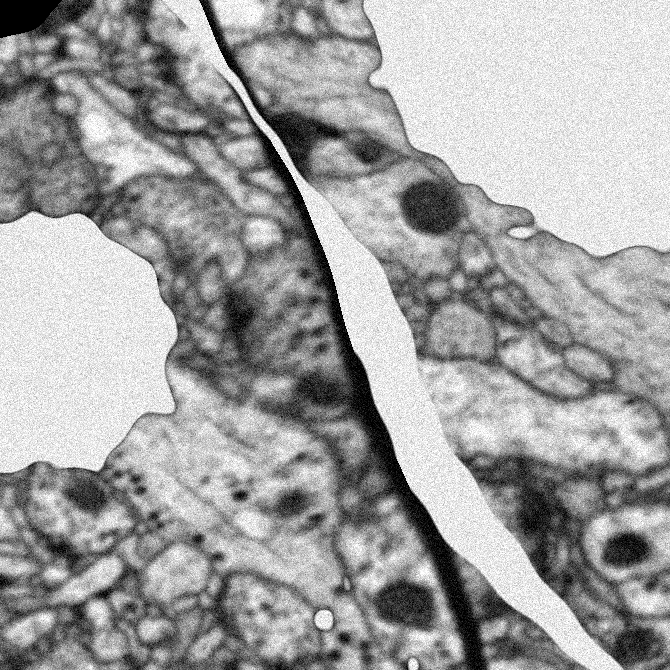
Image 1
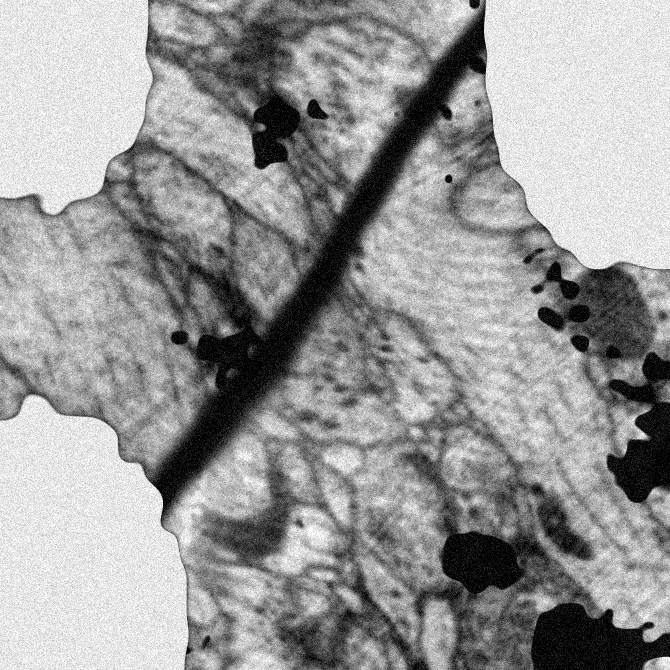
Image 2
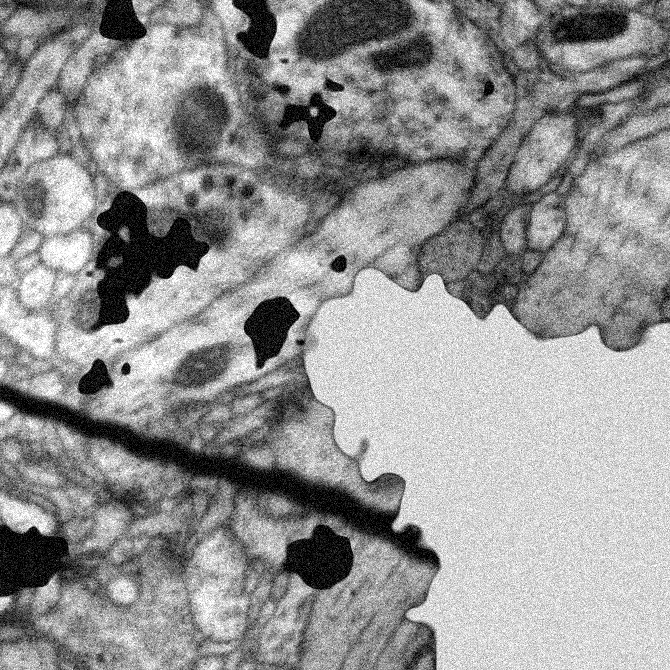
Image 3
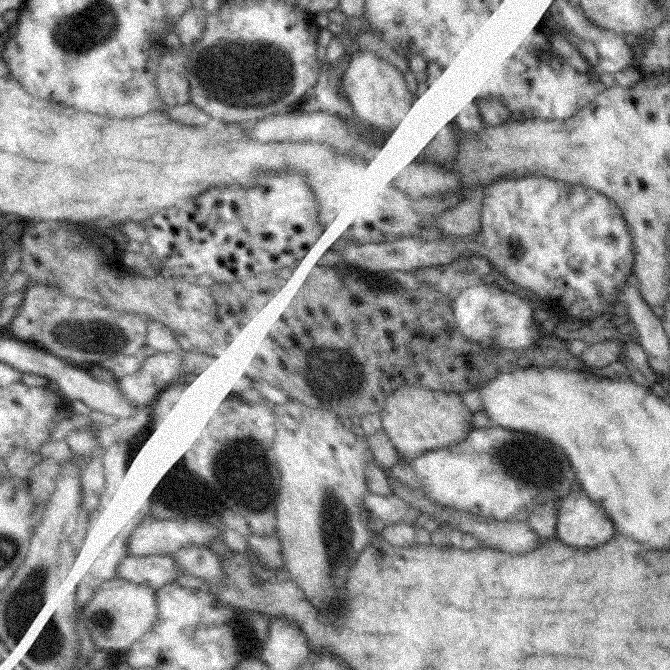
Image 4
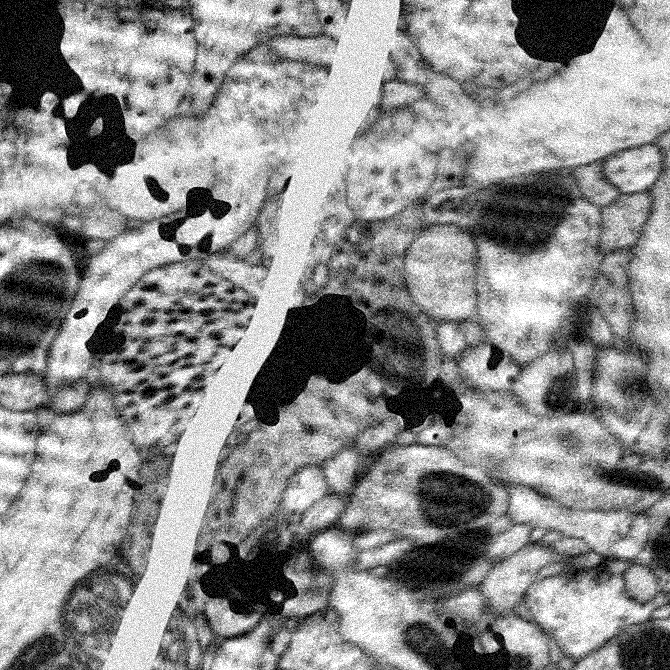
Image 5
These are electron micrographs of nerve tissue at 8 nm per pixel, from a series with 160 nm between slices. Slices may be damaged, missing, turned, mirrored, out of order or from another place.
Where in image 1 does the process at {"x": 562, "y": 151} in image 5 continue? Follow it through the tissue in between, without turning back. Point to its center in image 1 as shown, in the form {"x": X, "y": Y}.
{"x": 472, "y": 406}

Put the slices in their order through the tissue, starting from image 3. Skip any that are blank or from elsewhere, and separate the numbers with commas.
3, 1, 2, 4, 5

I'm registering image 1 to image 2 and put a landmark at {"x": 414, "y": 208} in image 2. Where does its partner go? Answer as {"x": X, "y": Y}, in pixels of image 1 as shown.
{"x": 241, "y": 525}

